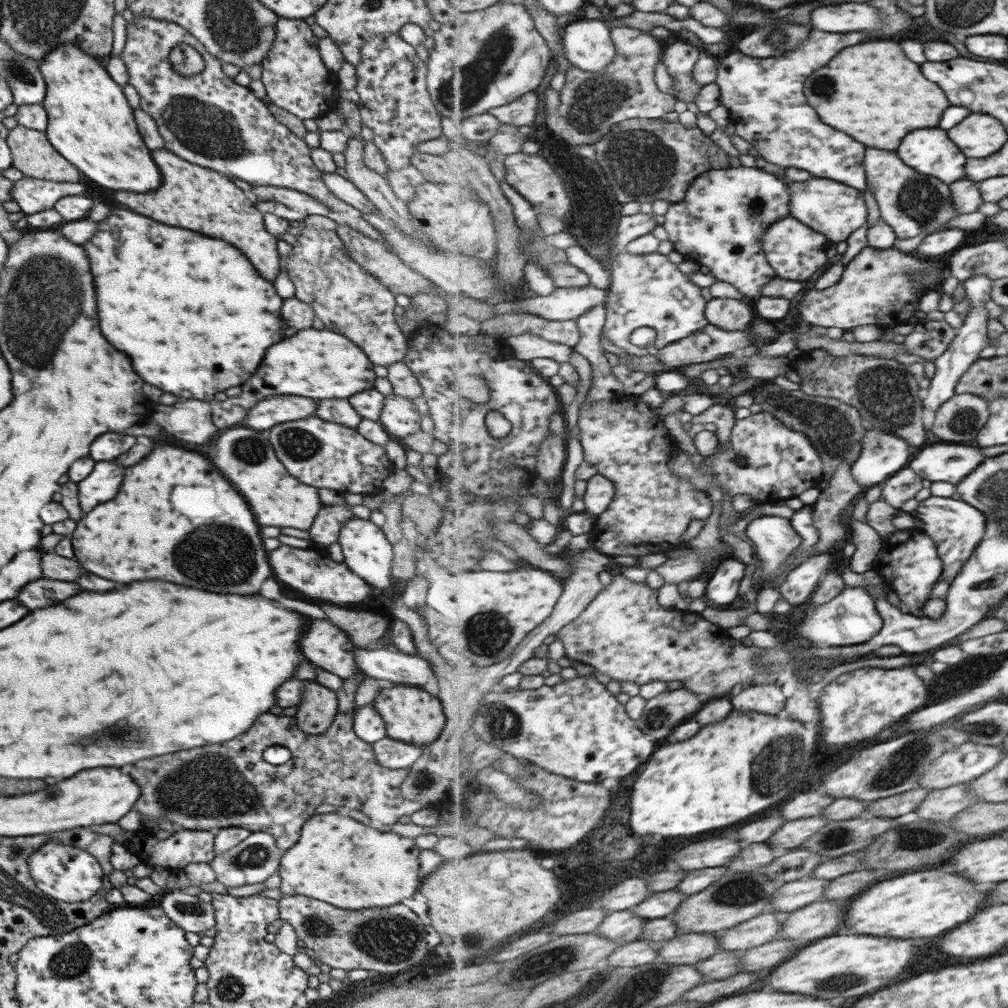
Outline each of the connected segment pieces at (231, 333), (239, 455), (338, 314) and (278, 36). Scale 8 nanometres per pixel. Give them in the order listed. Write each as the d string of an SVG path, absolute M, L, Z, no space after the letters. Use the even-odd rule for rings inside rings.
M111 210L111 214L105 220L97 222L97 232L82 247L91 262L89 268L91 268L93 282L95 282L95 298L97 298L97 316L99 316L101 336L105 336L105 340L109 340L109 344L113 344L119 352L125 352L129 356L137 376L141 376L147 384L161 388L163 392L169 392L169 394L173 394L177 398L185 398L185 400L195 398L195 400L205 400L209 403L213 400L213 394L231 388L231 386L243 384L255 372L265 350L271 344L275 344L277 340L281 340L281 336L283 336L283 332L273 332L273 330L285 328L283 320L279 316L281 298L275 294L274 286L271 286L267 280L263 280L253 270L253 266L245 260L245 256L241 256L241 252L237 252L236 248L223 240L215 240L215 238L209 238L203 234L199 236L197 232L189 232L185 228L157 224L155 220L149 220L149 218L129 212L129 210Z
M239 426L225 430L223 434L219 432L215 435L215 456L211 458L211 462L225 476L225 480L229 480L233 488L245 498L257 524L307 530L319 510L318 488L309 488L291 478L275 458L273 448L263 434L266 433Z
M302 223L296 224L299 224L300 229L299 236L295 237L297 242L292 247L292 253L287 257L287 262L282 264L282 267L287 270L287 278L294 286L294 296L313 309L325 329L341 333L345 339L358 346L373 365L388 367L393 362L402 361L405 357L407 336L399 331L399 326L394 321L394 294L351 260L343 242L335 232L314 230Z
M279 17L274 24L274 39L262 66L260 81L270 102L287 110L302 121L316 119L332 111L337 100L337 84L334 75L322 63L318 51L318 38L311 33L303 19Z

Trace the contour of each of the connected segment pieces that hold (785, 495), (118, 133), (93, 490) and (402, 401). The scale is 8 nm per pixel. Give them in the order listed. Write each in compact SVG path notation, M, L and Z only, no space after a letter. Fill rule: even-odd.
M767 411L736 420L731 440L726 445L721 444L714 454L712 467L722 486L729 490L729 495L749 495L755 503L760 504L782 503L785 499L798 497L799 494L807 492L809 488L819 487L819 483L824 480L823 462L810 438L807 438L803 432L792 430L784 421ZM736 456L744 456L746 463L738 463Z
M62 44L38 62L38 69L45 85L41 102L46 110L44 135L67 162L109 190L149 192L161 184L157 166L141 142L132 108L96 57L86 55L77 44Z
M97 462L91 470L91 474L81 480L81 488L77 484L77 500L81 506L81 512L89 512L93 506L111 500L117 494L117 488L121 484L123 468L113 462Z
M392 392L384 396L377 421L391 438L398 441L420 429L420 417L409 399Z

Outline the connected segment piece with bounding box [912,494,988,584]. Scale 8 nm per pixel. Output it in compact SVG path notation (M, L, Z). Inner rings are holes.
M932 494L919 502L912 515L922 522L918 530L928 534L936 542L940 557L944 560L945 577L951 584L976 550L976 546L984 539L987 517L979 508L975 508L963 499L956 500L952 497L945 498Z

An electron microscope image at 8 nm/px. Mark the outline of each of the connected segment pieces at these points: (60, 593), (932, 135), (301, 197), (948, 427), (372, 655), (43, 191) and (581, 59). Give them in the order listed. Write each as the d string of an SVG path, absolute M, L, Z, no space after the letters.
M33 580L29 582L29 586L21 588L21 592L17 594L17 600L29 608L47 608L53 606L69 596L75 596L79 592L79 586L73 582L59 582L59 580Z
M923 128L923 130L911 132L909 136L905 136L897 152L901 152L901 158L905 160L905 164L913 164L913 168L917 168L920 173L937 177L948 185L966 178L965 165L969 158L957 148L957 144L953 144L953 140L941 128Z
M265 186L251 187L251 192L247 192L247 196L254 200L263 199L275 201L291 210L297 210L297 212L303 213L305 217L311 215L321 215L325 217L328 214L325 204L321 204L316 198L299 192L298 190Z
M961 393L935 412L931 430L943 440L976 440L989 419L987 399L975 393Z
M389 646L372 648L354 648L356 667L364 677L422 687L434 676L430 664L422 656L414 657Z
M21 177L12 182L10 195L24 215L31 215L42 210L49 210L57 200L71 194L81 194L85 188L81 184L57 182L37 178Z
M578 19L564 29L564 52L579 69L603 72L616 57L612 31L599 19Z

